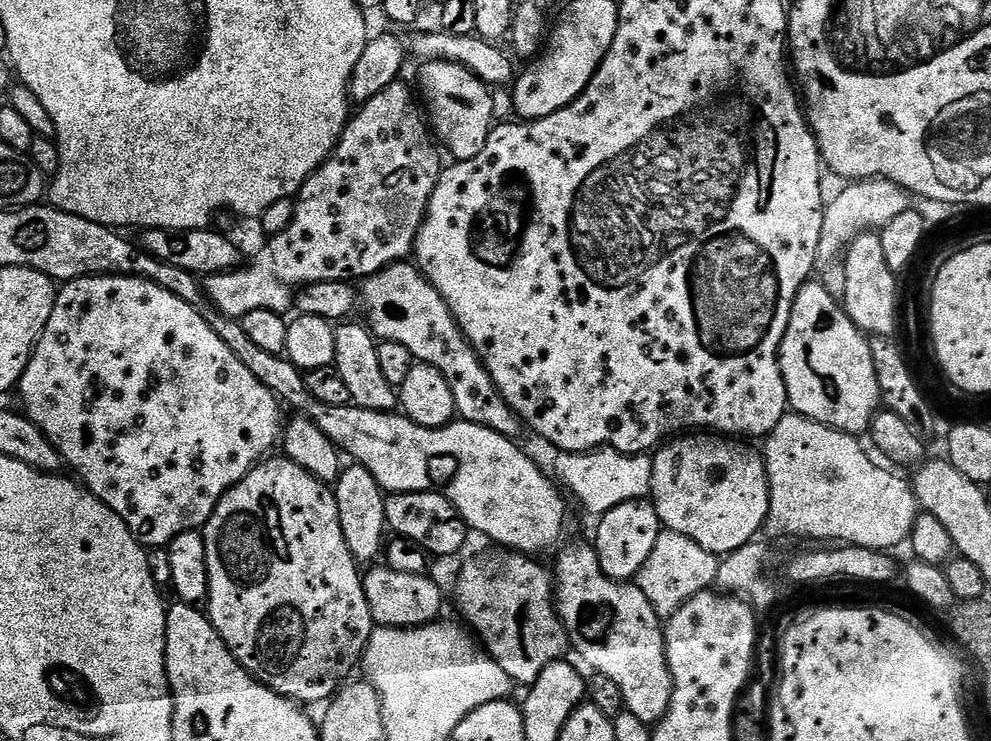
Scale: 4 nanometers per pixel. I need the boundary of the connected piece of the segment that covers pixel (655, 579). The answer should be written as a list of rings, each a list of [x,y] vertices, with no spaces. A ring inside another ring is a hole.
[[[661,529],[650,558],[636,577],[636,585],[646,594],[662,620],[667,620],[697,593],[709,589],[716,580],[719,557],[676,531]]]

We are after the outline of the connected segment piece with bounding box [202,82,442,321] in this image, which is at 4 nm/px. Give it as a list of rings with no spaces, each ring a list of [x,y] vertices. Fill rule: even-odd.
[[[397,82],[359,105],[360,113],[349,119],[331,157],[300,187],[290,226],[276,236],[268,236],[264,248],[257,250],[249,264],[247,261],[231,272],[214,272],[203,277],[204,292],[218,311],[238,321],[243,321],[246,314],[254,314],[254,310],[284,314],[287,308],[293,307],[294,293],[306,284],[347,281],[352,278],[348,276],[367,278],[392,264],[407,261],[413,255],[416,235],[442,171],[441,149],[414,92],[413,96],[404,82]]]

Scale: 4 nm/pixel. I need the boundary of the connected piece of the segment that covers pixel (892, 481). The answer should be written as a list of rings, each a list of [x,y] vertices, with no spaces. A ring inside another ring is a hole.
[[[784,416],[763,441],[762,455],[770,486],[768,521],[763,531],[772,536],[801,536],[804,540],[839,542],[844,546],[877,550],[896,550],[892,548],[903,540],[905,543],[911,537],[918,515],[916,493],[907,479],[892,473],[895,471],[891,467],[879,468],[860,442],[849,432],[839,432],[805,416]]]

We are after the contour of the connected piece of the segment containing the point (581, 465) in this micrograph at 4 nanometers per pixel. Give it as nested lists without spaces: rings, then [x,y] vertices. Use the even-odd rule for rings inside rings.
[[[611,446],[607,448],[593,449],[590,452],[563,452],[557,455],[554,464],[555,477],[565,489],[571,492],[584,504],[585,508],[594,516],[601,516],[621,505],[622,502],[645,499],[652,490],[653,464],[649,455],[628,456]]]

